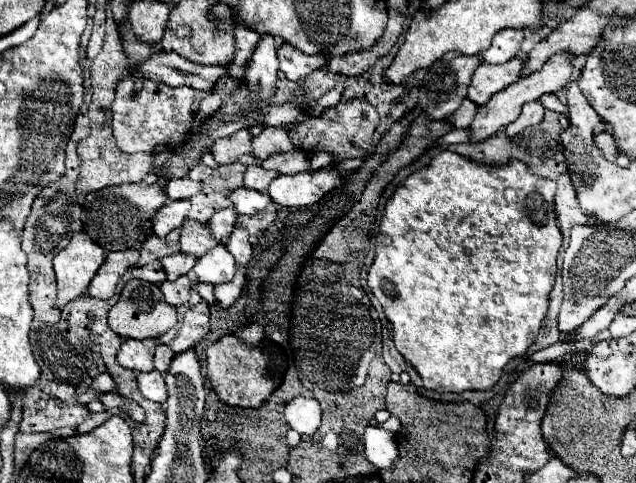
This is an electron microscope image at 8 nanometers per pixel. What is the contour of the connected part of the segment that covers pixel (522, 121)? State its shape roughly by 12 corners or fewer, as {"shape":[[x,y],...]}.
{"shape":[[539,101],[523,105],[521,115],[505,127],[513,139],[525,127],[543,121],[543,105]]}

